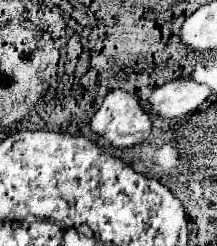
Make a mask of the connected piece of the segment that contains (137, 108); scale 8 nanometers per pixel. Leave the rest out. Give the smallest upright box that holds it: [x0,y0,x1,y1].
[91,90,153,148]

